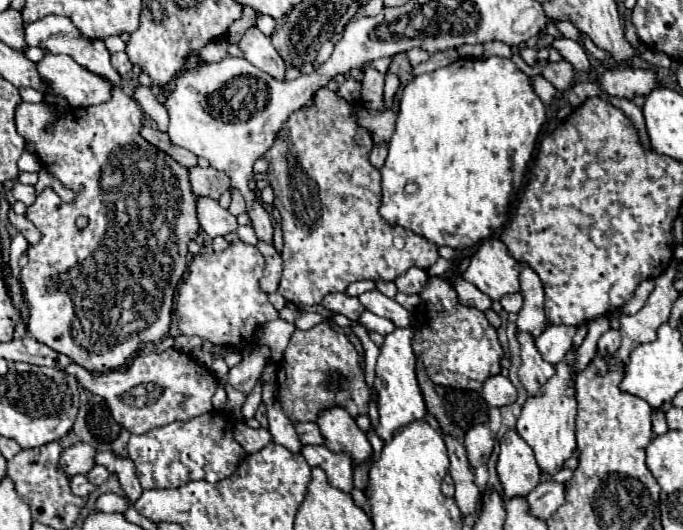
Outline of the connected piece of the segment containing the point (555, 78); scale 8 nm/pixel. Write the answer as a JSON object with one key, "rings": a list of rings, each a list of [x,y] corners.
{"rings":[[[568,60],[560,62],[548,62],[542,70],[542,76],[556,88],[556,90],[568,90],[572,86],[574,78],[574,66]]]}

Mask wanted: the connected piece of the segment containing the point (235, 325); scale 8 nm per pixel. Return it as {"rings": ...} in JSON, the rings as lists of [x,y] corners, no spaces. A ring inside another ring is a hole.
{"rings":[[[244,242],[230,244],[224,252],[198,254],[188,266],[188,274],[178,286],[174,316],[178,328],[186,336],[200,336],[218,346],[244,350],[252,344],[252,336],[262,324],[276,320],[278,312],[268,302],[268,294],[260,288],[264,272],[264,256],[256,246]]]}

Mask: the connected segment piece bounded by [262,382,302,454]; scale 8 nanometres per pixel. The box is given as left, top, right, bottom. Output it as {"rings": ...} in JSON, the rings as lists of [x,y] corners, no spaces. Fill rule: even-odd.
{"rings":[[[264,384],[262,386],[262,400],[266,404],[266,414],[268,414],[268,430],[272,432],[272,438],[276,444],[288,448],[290,452],[300,452],[302,450],[302,442],[294,430],[294,424],[288,420],[288,416],[282,412],[280,402],[278,402],[278,392],[276,392],[276,384]]]}

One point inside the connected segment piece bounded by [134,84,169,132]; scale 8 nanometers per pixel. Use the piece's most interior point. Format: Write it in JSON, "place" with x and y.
{"place":[143,95]}

